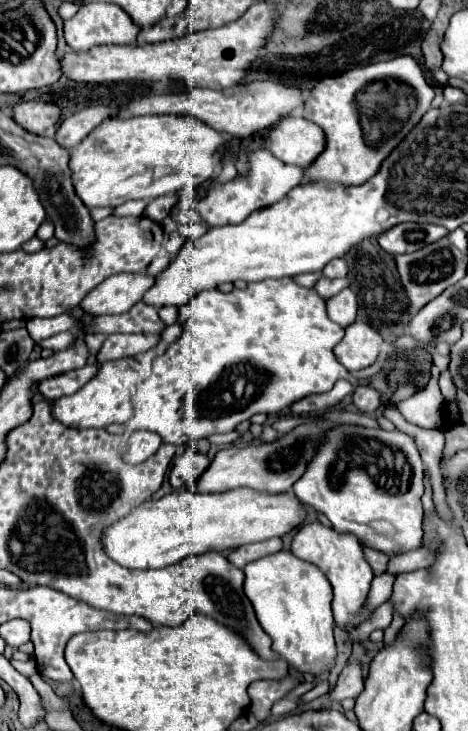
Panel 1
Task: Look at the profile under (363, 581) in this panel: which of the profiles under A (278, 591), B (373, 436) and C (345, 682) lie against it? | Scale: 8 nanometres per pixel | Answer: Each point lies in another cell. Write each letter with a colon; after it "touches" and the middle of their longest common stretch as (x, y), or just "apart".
A: touches (325, 576)
B: touches (348, 533)
C: apart

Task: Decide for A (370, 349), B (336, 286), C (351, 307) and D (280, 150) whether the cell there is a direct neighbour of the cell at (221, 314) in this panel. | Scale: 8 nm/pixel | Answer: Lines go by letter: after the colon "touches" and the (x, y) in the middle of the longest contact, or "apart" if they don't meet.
A: touches (335, 355)
B: touches (318, 294)
C: touches (330, 318)
D: apart

